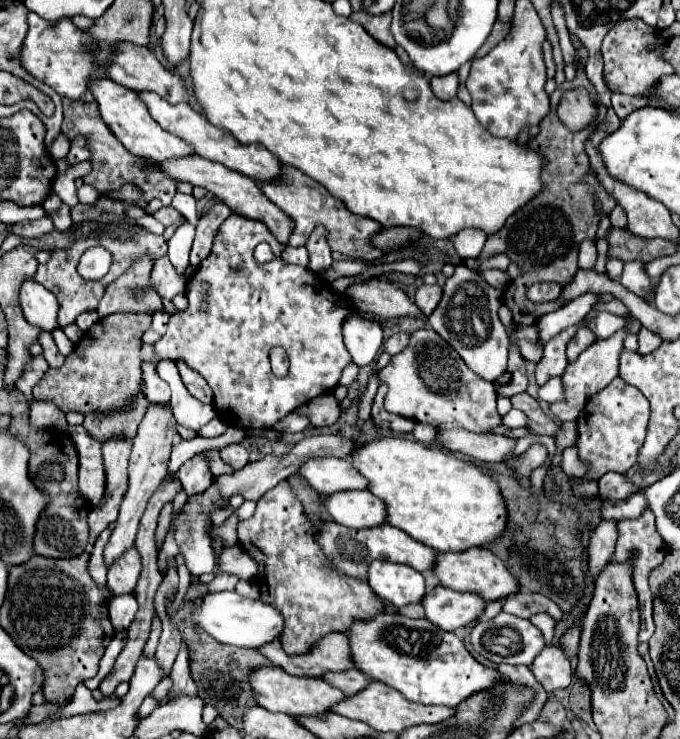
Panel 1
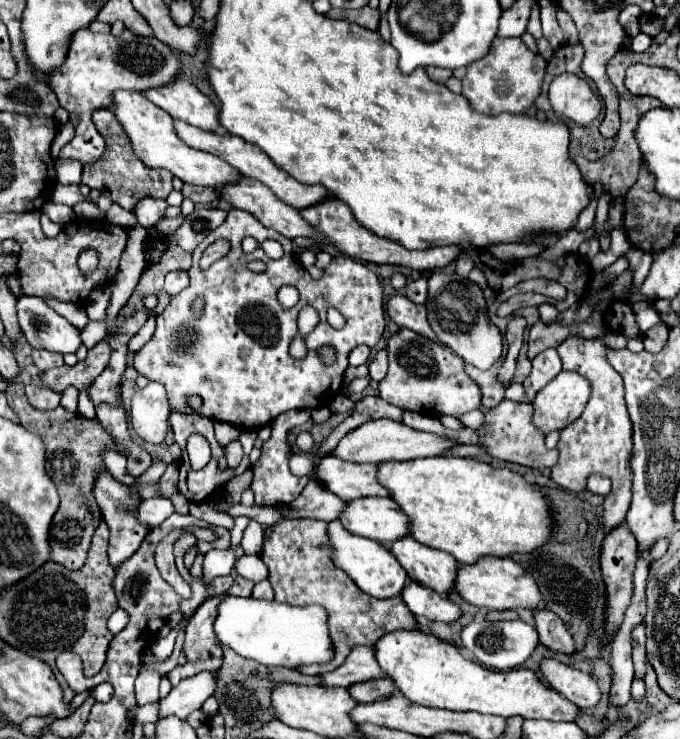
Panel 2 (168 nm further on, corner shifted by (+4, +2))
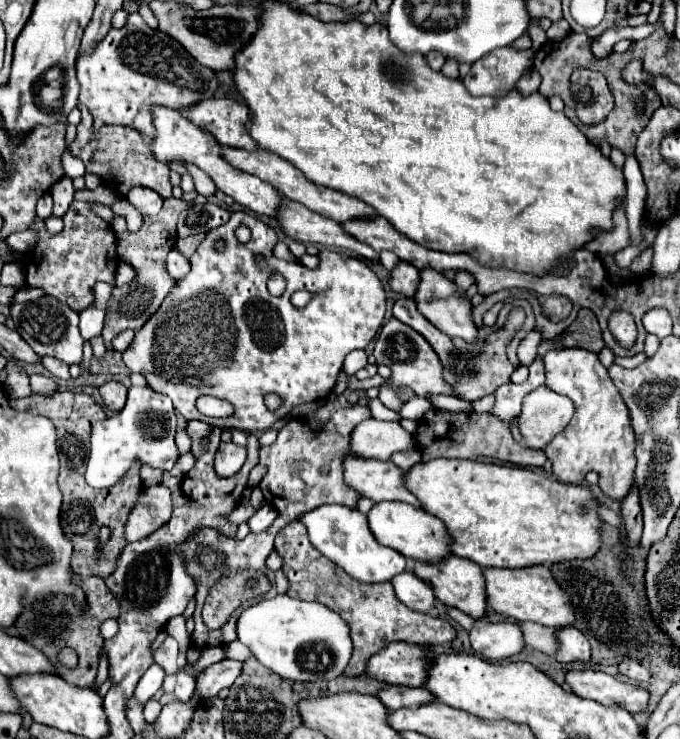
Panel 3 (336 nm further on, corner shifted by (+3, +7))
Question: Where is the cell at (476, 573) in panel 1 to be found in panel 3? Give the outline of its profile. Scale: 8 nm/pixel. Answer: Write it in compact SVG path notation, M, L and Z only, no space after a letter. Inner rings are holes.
M534 565L530 569L484 569L484 575L488 607L492 611L506 615L518 623L532 621L552 629L564 629L574 625L574 611L570 607L570 599L546 565Z

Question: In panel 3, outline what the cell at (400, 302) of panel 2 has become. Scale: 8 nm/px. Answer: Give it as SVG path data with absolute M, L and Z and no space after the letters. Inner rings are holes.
M398 299L394 303L394 317L406 325L410 325L412 329L416 329L428 343L430 347L436 351L436 355L440 357L440 363L444 367L444 381L452 387L452 395L458 397L458 399L464 399L464 401L474 401L474 399L482 399L486 395L492 395L500 385L506 385L510 383L510 375L514 371L512 363L508 361L506 357L506 345L510 343L512 339L512 333L516 333L520 327L522 327L522 321L524 321L524 311L522 309L514 309L510 313L510 319L508 319L508 325L492 335L488 335L484 339L482 345L478 347L468 347L468 349L462 349L458 351L450 337L438 329L434 329L434 325L430 325L416 309L414 301L412 299Z

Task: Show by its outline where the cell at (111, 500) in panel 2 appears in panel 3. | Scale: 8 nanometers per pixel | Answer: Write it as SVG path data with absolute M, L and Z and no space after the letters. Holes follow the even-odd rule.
M164 485L144 487L138 505L132 509L126 525L126 541L136 541L142 537L148 537L162 525L166 525L172 517L172 499L170 489Z

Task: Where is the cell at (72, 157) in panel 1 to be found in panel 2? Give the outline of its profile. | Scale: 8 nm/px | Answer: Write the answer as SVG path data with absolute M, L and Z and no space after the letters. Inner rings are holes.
M87 28L73 32L67 58L61 66L51 70L49 84L59 98L59 104L67 112L75 112L81 116L79 126L75 128L75 136L67 142L57 160L77 160L81 164L97 162L105 150L103 136L91 122L91 112L105 106L109 108L111 92L117 88L125 90L147 90L149 86L159 86L161 82L169 82L169 78L179 74L179 60L171 52L167 44L157 38L141 38L125 30L121 38L113 38L111 34L93 34Z

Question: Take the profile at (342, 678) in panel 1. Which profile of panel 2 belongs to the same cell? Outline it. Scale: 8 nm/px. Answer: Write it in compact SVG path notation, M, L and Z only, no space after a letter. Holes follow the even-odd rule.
M371 678L365 682L357 682L347 690L357 702L373 702L377 698L387 698L389 694L393 694L395 686L389 678Z

